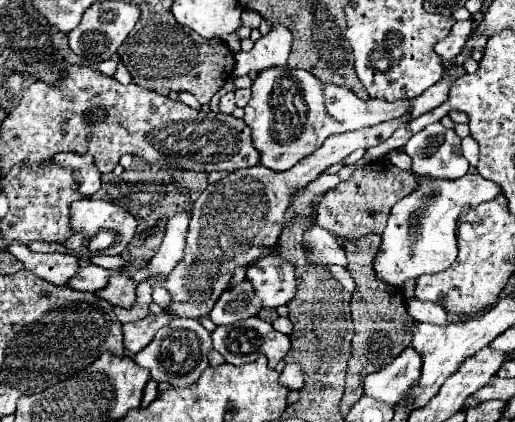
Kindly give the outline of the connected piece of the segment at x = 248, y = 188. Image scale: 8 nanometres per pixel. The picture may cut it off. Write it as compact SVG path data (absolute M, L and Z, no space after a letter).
M443 77L435 87L427 89L427 93L413 99L411 103L415 105L415 113L411 113L411 117L403 117L403 121L385 121L383 125L375 125L369 129L331 135L315 153L299 161L289 171L275 173L263 165L255 165L255 167L235 171L233 175L221 179L223 183L211 183L193 205L191 221L185 237L185 255L175 265L175 269L167 275L163 285L171 295L171 305L163 309L163 313L159 315L149 315L145 319L125 323L123 325L125 349L131 355L137 355L143 347L147 347L153 341L155 333L175 317L189 317L189 319L207 317L213 305L217 303L219 295L227 289L233 277L231 271L235 271L235 267L251 265L259 257L267 255L273 247L277 247L281 229L285 225L285 213L291 205L291 197L299 189L303 189L303 185L315 181L327 167L339 163L353 151L369 149L383 143L385 139L391 137L395 129L399 129L399 125L439 107L447 99L451 83L453 79Z

